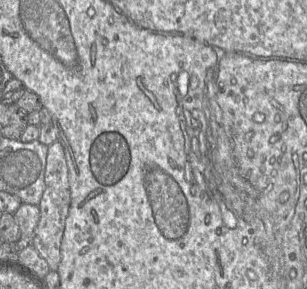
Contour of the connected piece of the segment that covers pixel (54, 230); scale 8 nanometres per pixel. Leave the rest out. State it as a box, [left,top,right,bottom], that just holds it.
[31,140,71,271]

